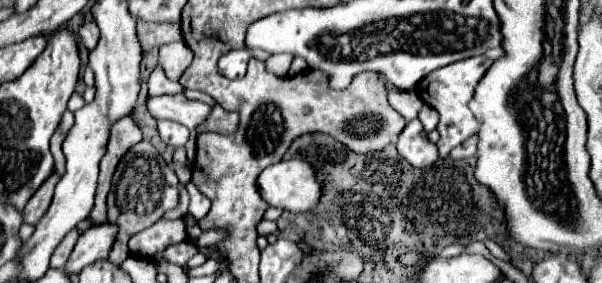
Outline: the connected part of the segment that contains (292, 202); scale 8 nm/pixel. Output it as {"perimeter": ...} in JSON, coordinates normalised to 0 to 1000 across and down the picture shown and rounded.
{"perimeter":[[[503,562],[463,569],[444,590],[430,618],[427,654],[450,731],[487,753],[517,746],[533,696],[527,618],[520,618],[520,590]]]}

